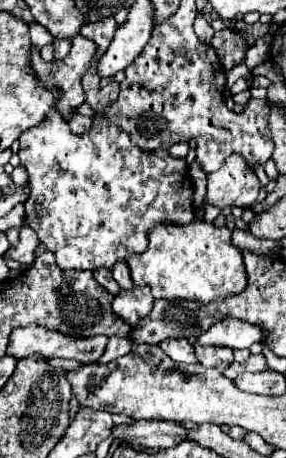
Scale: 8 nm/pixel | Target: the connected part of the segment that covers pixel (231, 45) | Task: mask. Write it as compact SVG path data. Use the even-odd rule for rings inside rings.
M222 30L222 32L216 32L214 40L212 40L212 46L216 50L222 50L224 56L222 56L222 64L228 70L232 70L236 64L244 62L244 54L246 50L250 48L244 40L242 34L234 32L234 30Z

